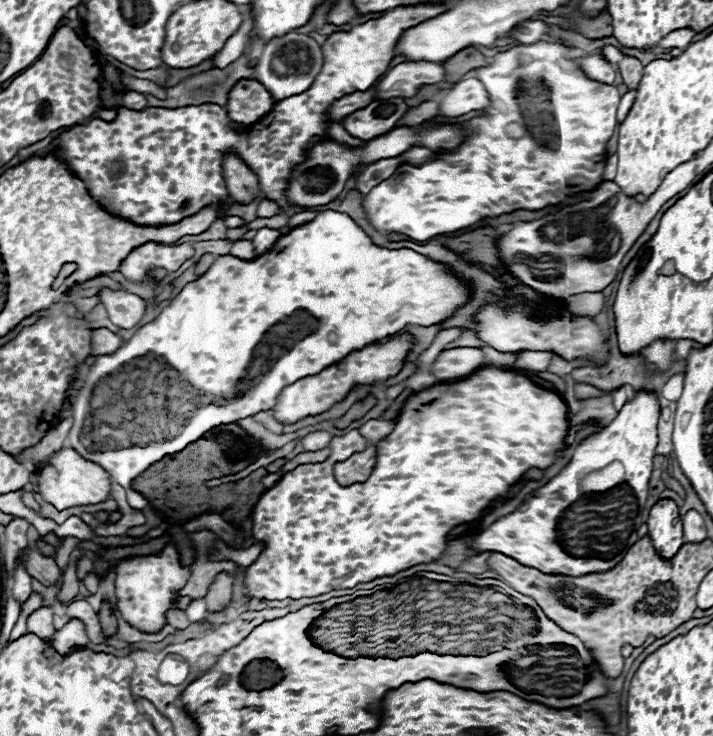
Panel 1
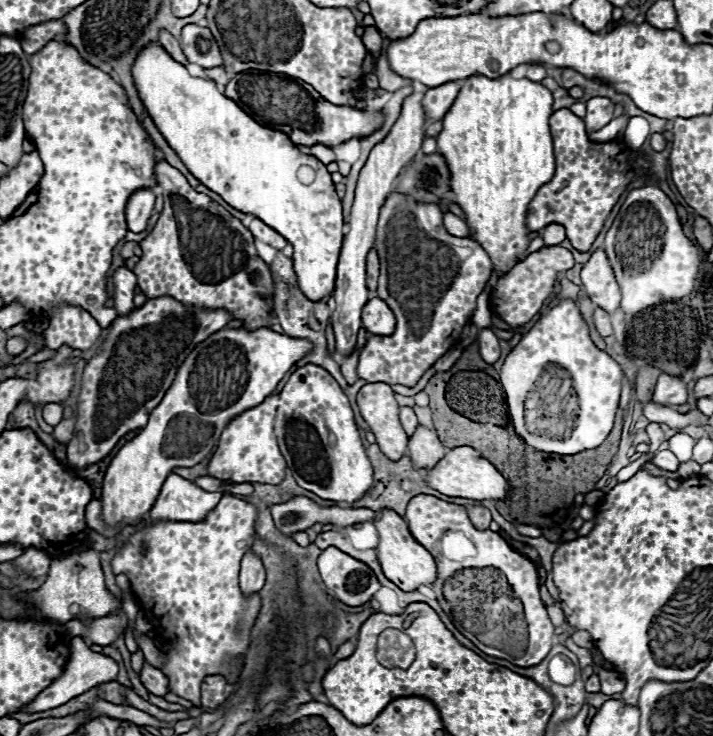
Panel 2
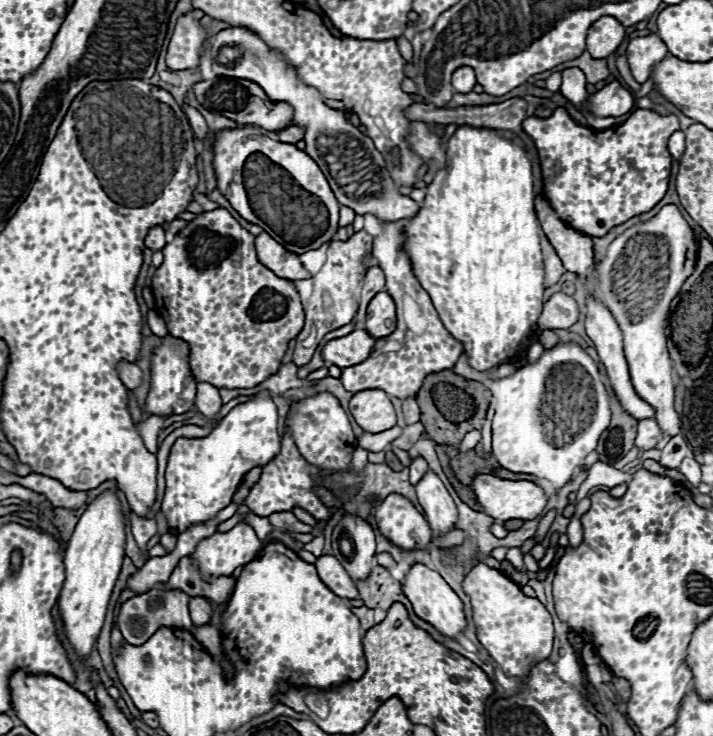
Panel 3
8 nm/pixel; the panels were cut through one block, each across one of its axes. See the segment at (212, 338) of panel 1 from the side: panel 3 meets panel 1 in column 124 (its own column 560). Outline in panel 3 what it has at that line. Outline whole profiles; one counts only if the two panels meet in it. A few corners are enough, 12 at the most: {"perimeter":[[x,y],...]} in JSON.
{"perimeter":[[560,342],[490,384],[492,452],[562,488],[610,424],[596,362]]}

